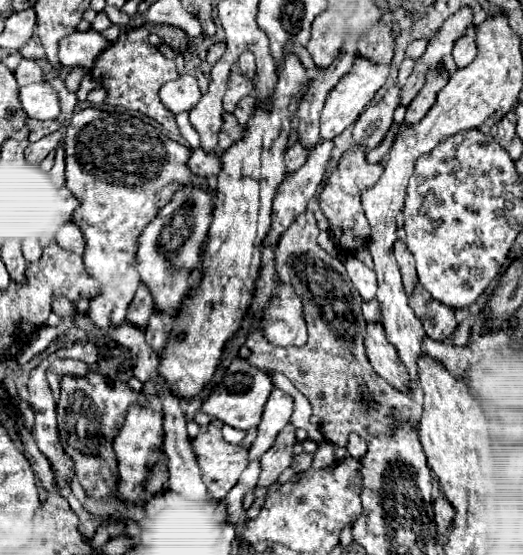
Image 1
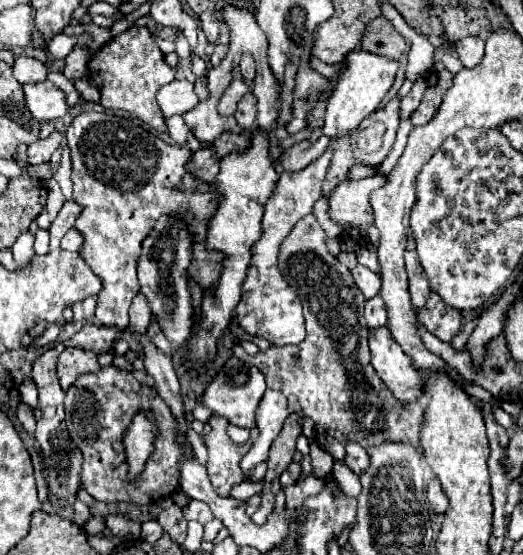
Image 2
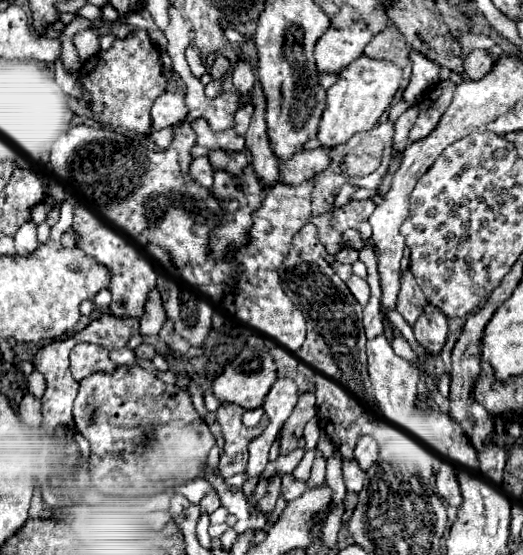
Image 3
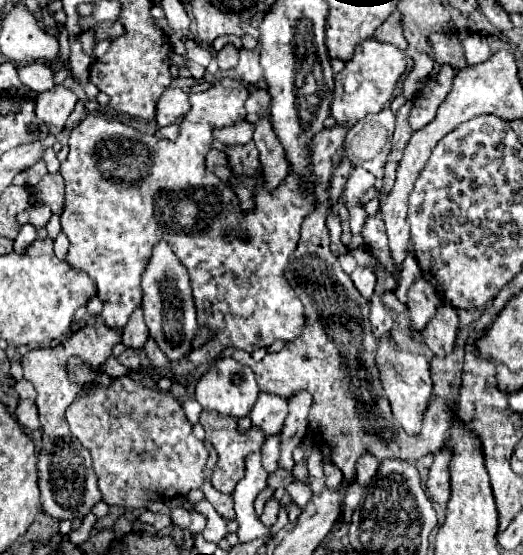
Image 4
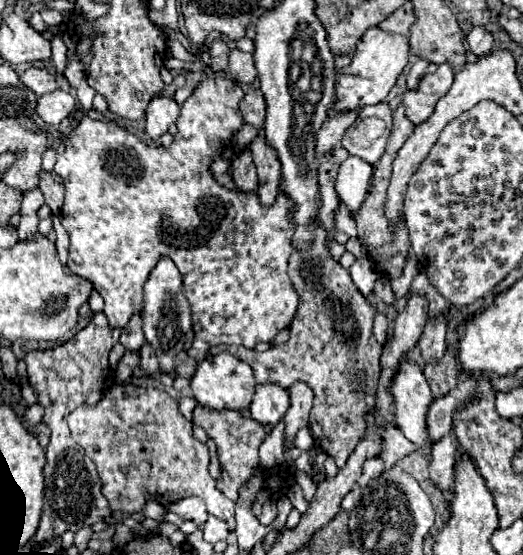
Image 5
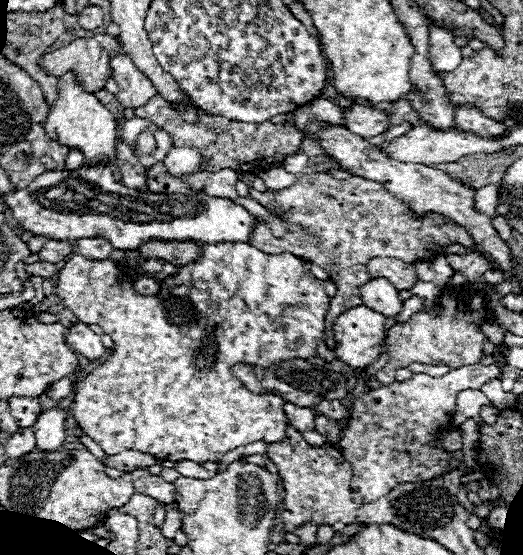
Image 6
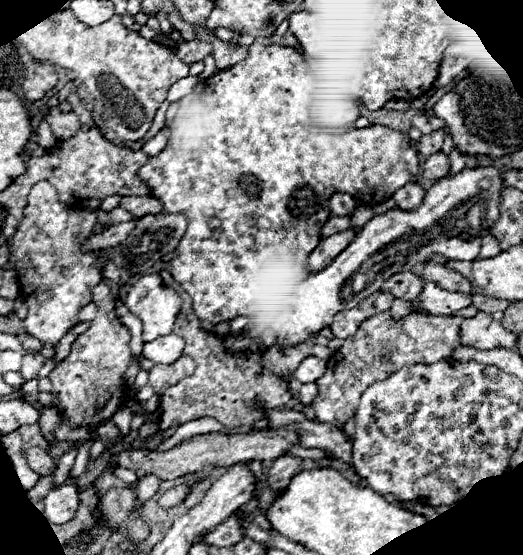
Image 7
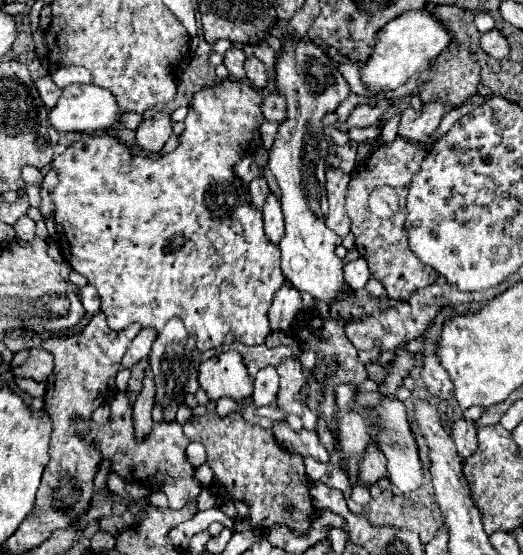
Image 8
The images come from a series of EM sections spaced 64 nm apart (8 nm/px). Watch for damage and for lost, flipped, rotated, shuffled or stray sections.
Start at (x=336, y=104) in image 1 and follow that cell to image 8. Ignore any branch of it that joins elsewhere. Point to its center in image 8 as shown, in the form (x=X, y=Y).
(x=405, y=47)

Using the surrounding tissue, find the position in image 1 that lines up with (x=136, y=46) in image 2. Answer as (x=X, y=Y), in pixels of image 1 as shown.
(x=138, y=49)

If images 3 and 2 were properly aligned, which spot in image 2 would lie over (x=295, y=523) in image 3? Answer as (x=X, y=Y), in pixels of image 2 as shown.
(x=295, y=537)

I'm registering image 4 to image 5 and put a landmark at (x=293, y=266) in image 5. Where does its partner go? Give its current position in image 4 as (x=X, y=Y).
(x=295, y=270)

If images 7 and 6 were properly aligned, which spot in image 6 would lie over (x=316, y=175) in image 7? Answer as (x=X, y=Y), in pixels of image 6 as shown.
(x=152, y=318)

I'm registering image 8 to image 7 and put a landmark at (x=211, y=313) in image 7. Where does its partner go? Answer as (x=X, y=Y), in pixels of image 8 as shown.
(x=259, y=329)

